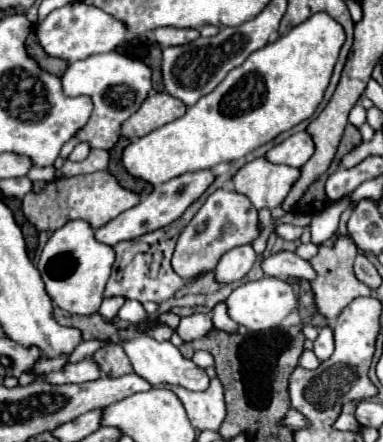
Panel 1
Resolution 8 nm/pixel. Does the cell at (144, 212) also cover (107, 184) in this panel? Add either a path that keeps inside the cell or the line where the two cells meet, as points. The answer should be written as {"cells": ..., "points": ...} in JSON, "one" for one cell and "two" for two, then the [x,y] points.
{"cells":"two","points":[[95,229],[105,226],[108,222],[122,214],[122,212],[134,208],[134,206],[141,202],[141,199]]}

